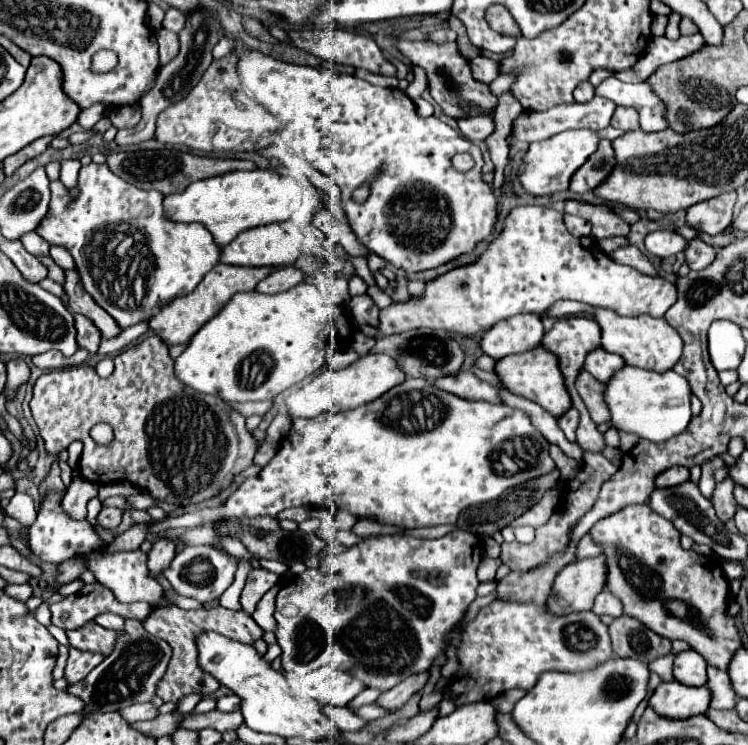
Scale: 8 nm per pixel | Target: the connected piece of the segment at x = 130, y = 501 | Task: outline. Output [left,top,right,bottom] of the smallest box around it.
[126,494,154,510]

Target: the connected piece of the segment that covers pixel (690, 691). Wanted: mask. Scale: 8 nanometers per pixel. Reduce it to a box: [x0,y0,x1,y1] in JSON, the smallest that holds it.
[648,682,710,720]

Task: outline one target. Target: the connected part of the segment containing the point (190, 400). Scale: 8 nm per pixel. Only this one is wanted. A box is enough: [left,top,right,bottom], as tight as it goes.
[30,336,260,506]

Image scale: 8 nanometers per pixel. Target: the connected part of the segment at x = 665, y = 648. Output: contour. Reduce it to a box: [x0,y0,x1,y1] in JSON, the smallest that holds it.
[610,616,672,662]

